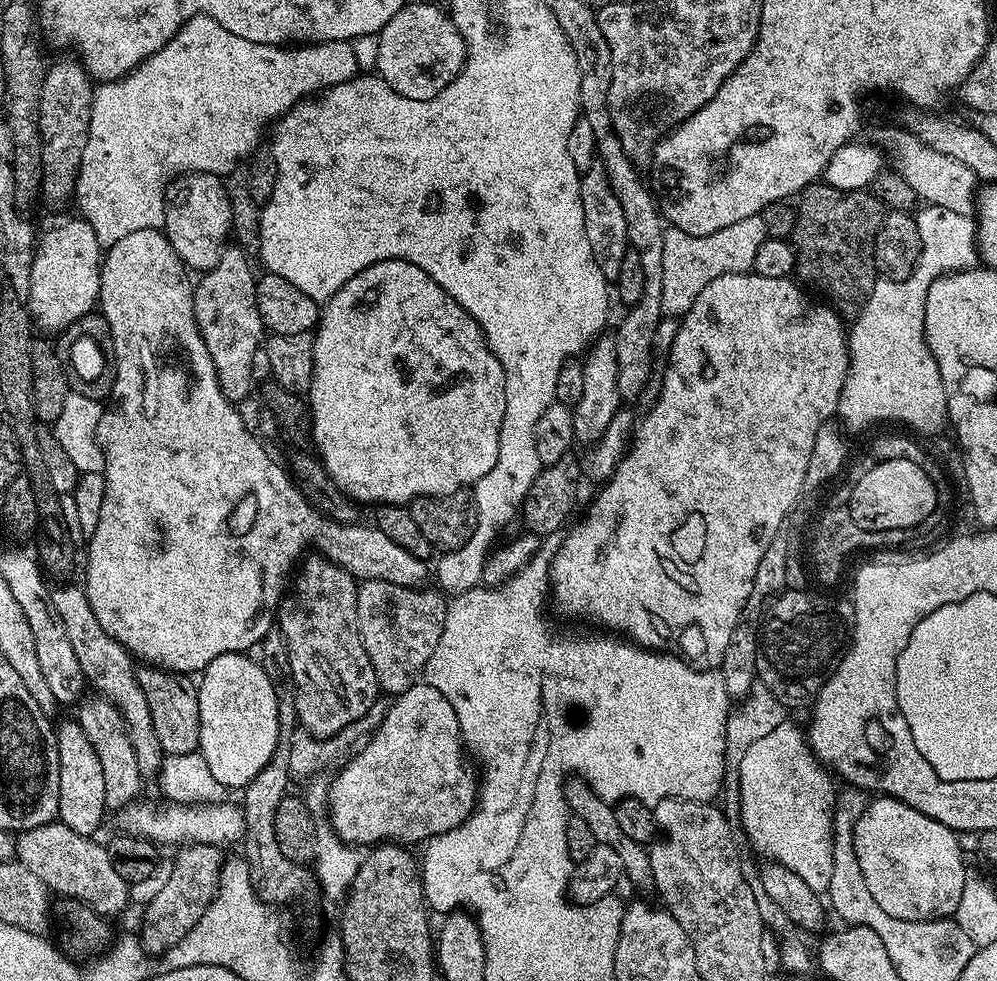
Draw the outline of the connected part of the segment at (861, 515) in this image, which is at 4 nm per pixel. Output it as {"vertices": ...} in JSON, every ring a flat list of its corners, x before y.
{"vertices":[[894,458,876,464,853,487,852,493,853,518,866,531,890,531,918,526,938,507,935,482,927,476,922,465,915,465,906,458]]}

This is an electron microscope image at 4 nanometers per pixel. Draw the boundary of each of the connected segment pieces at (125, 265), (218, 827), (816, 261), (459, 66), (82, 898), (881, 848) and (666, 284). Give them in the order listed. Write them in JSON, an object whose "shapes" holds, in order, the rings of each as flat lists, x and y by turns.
{"shapes":[[[158,228,126,234,126,238,114,242,114,246,103,253,98,308,108,323,110,352,114,357,116,381,102,414,102,422,98,422,96,431,96,441,100,443,100,449,104,452,105,498,102,501,98,526,86,540,88,569,84,572,82,587,88,595,90,610,94,610,98,622,102,622,102,630,106,630,106,634,113,636,126,651,132,653,137,661,169,672,200,674,207,664,214,662,214,658,227,652,247,653,259,645,267,632,273,631,274,617,286,592,284,579,287,578,288,571,290,576,294,565,305,555,304,547,307,544,313,544,316,547,313,549,319,555,346,569,357,582,381,580,394,582,398,586,415,588,423,585,422,582,427,576,429,579,430,568,425,561,410,554,410,550,402,550,398,542,386,538,386,534,382,534,382,530,378,530,371,523,340,524,336,520,329,520,308,501,307,496,297,487,295,479,286,471,285,465,283,468,282,465,275,464,271,454,252,437,251,430,244,425,244,420,236,409,239,407,228,400,226,394,222,394,220,389,214,362,210,358,210,352,206,350,206,344,202,342,202,334,194,318,192,301,194,284,191,279,188,281,188,276,190,276,189,269,184,267,174,246,170,246,168,237]],[[133,802,119,809,115,813,116,824,121,833,130,836,141,836,152,841,157,846,163,844,176,844,187,846,189,844,214,844,225,846,243,841,244,813,229,802,219,804,140,804]],[[823,182,809,184,799,193,799,200,790,237,796,255,795,275,800,275,799,283,813,293,821,292,825,296,821,297,841,317,855,318,860,315,878,279,876,259,872,255,886,209,871,191,847,192]],[[405,3,402,10,398,10,398,14,394,14,394,18,390,18,390,22,386,22,386,26,378,33,378,62,375,66,375,71,380,79,385,80,395,92,402,94,406,98,414,98,415,100,429,100,434,98,442,90,446,90,446,86,450,86,450,82,454,82,454,78,464,69,464,62,468,55,468,46,466,37,458,30,458,26,452,20,451,15,443,7,439,8,436,4,412,4]],[[59,822,43,824,15,837,15,859,26,866,26,870,38,874,49,893,69,896,69,901,85,904,99,916,113,918,130,904,130,885,122,878,122,874,118,874,118,870,114,870,114,862,110,862,107,847,98,841,96,838,74,834,70,826]],[[877,795,864,804,864,812,854,826,852,841,854,854,858,854,858,866,862,866,862,878,866,878,866,886,874,902,878,902,878,906,882,906,890,918,918,922,948,918,955,913,968,872,964,864,966,853,960,848,959,835,942,826,942,822,922,814,922,810,914,810,914,806,906,806,906,802,896,800,893,796]],[[763,215,742,218,742,222,734,222,734,226,726,226,705,236,691,236,680,228,669,227,664,237,662,302,665,313,672,318,688,312,694,298,698,298,698,294,702,294,702,290,706,290,714,278,722,278,722,274,731,272,748,272,752,268,754,256,758,254,758,246,769,239]]]}

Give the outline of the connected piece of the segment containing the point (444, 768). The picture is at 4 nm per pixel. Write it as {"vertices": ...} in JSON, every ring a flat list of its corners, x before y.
{"vertices":[[417,682,393,700,396,701,387,705,375,731,363,741,362,747,344,764,349,763,327,789,327,823,346,844,375,846,395,842,401,846,419,845,458,827,472,815,476,806,478,772,471,763,468,765,464,761,466,745,460,737,458,714,442,690,433,684]]}

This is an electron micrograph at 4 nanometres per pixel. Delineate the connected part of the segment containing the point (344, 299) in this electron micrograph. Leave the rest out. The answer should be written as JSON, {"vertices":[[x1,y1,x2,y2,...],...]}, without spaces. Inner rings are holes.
{"vertices":[[383,260,358,274,354,274,354,278,350,278,350,282,346,282,342,286,342,290,338,290,338,294,331,296,323,305,320,313,320,323,312,337,312,345,314,346,314,370,312,371,312,385,309,386,306,393,306,404,312,413,312,444,314,448,317,448,315,451,318,453,318,459,330,474,332,481,340,487,340,491,347,494,352,500,364,506,367,506,367,504,372,504,371,506,382,504,404,506,418,496,445,496,451,492,467,489,469,486,474,486,478,482,478,478,482,478,486,474,490,474,490,470,494,470,494,462,498,462,498,434,502,430,502,414,506,414,506,378,504,377,504,371,496,355,488,349,484,329,481,328,479,322,474,318,470,318,467,310,462,306,458,306,458,302,454,302,454,298,450,298,450,294,446,294,446,290,442,290,442,286,438,286,438,282,434,282,434,278,430,278,430,274,426,274,426,270,422,270,422,266,414,266,414,262,406,262,405,260]]}

